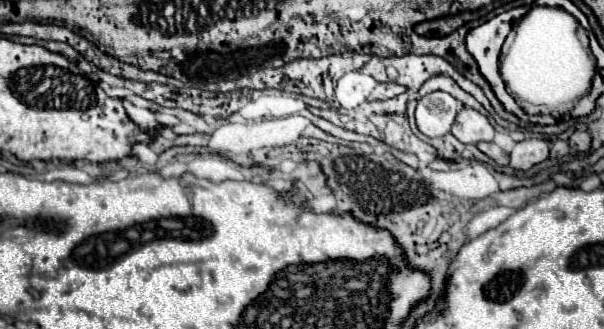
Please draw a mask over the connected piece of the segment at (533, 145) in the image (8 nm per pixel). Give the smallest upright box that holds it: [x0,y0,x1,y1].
[509,139,549,171]

